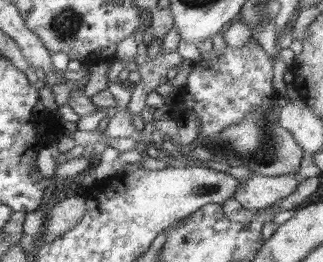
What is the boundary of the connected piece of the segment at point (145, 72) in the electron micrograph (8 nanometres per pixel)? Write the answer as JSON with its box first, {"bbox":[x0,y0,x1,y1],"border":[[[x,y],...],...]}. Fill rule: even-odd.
{"bbox":[128,53,181,115],"border":[[[159,53],[154,61],[147,60],[142,65],[137,65],[136,72],[140,73],[141,79],[136,83],[132,91],[131,100],[128,104],[128,111],[140,115],[142,109],[146,107],[146,97],[152,93],[158,85],[169,82],[166,73],[178,66],[181,59],[176,53]]]}

